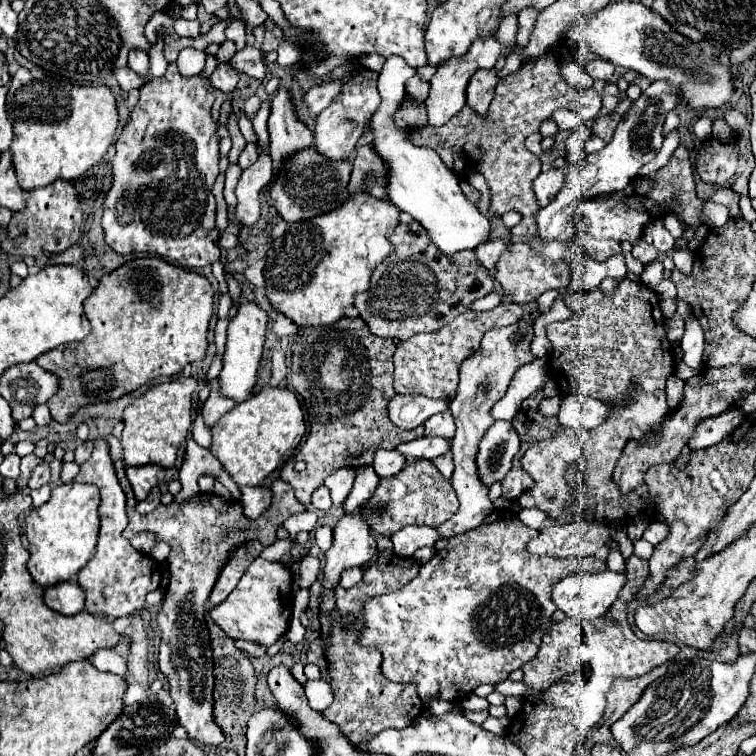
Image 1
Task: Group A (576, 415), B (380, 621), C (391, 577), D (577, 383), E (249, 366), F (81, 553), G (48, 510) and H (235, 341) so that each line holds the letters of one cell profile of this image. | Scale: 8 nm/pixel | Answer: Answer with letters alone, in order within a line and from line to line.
A
B
C
D
E H
F G

